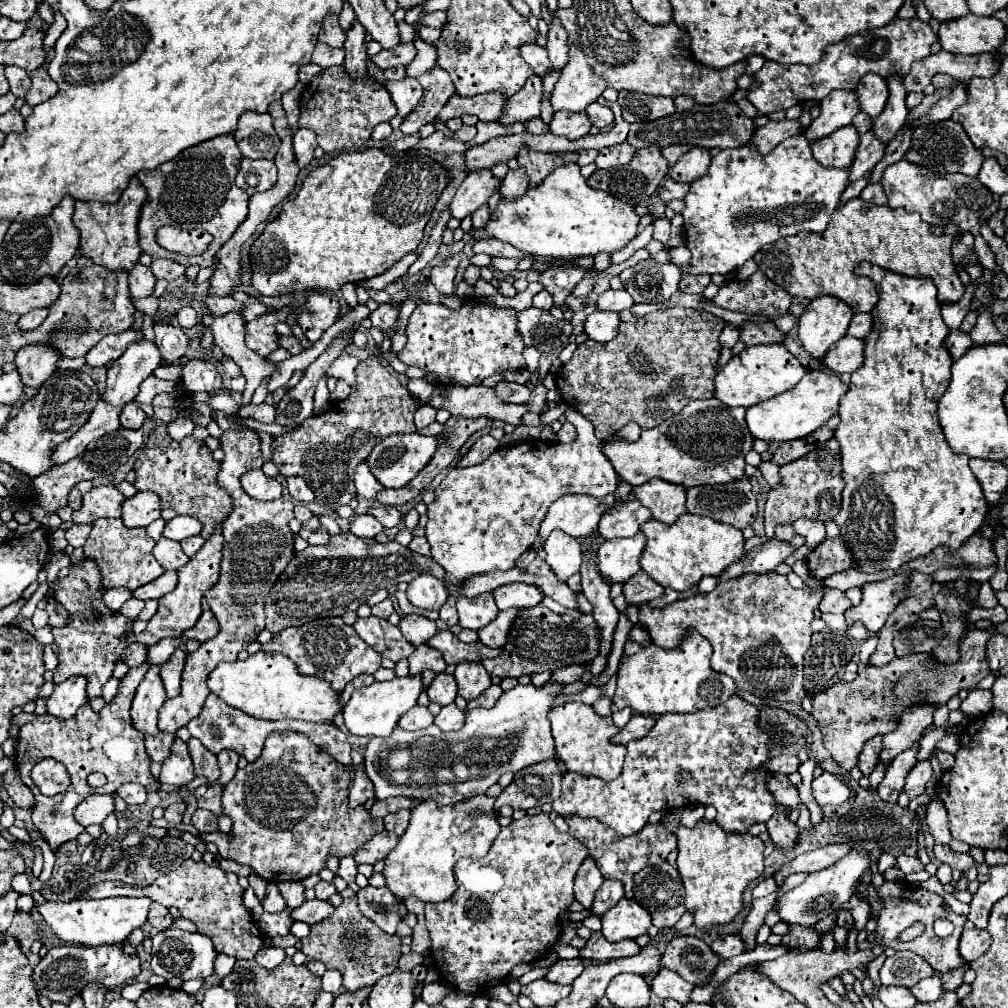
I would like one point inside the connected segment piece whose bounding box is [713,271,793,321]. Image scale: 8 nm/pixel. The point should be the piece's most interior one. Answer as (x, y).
(757, 294)

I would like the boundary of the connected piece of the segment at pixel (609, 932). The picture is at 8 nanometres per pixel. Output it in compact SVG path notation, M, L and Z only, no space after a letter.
M621 899L613 909L609 909L603 917L603 937L611 943L621 939L635 939L651 927L651 915L633 899Z

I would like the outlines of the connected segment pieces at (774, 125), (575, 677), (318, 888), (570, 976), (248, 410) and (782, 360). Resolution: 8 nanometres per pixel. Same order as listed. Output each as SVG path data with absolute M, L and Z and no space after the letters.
M769 121L767 125L759 127L759 131L755 131L755 139L751 139L751 145L759 149L759 153L767 155L771 149L775 149L781 141L803 133L803 127L799 121Z
M561 667L559 671L555 671L551 675L551 681L567 685L567 683L575 683L581 679L581 675L585 673L585 667Z
M319 881L317 885L315 885L315 893L317 893L317 899L321 899L321 901L327 901L333 893L337 893L337 889L335 889L335 885L333 883L327 883L327 881Z
M569 959L569 961L557 961L549 973L545 975L547 981L559 983L559 985L571 985L583 971L583 961L581 959Z
M267 403L249 405L249 407L243 407L241 415L243 417L253 417L253 419L263 421L263 423L273 423L275 421L275 407L273 405L267 405Z
M753 345L745 347L741 353L733 355L733 359L719 369L715 375L715 399L725 403L727 407L751 407L765 399L771 399L783 391L793 389L801 377L805 375L803 365L793 357L785 345Z

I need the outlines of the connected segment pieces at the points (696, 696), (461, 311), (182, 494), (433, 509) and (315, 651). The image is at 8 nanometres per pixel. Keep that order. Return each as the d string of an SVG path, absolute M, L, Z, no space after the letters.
M691 629L681 645L675 649L661 649L657 645L641 647L627 639L621 665L617 671L617 693L613 707L631 707L641 715L663 715L663 713L695 713L701 709L723 705L735 693L735 681L711 669L711 643Z
M471 297L459 309L423 303L407 323L407 345L397 353L405 365L417 365L435 375L439 385L481 385L485 377L507 369L525 369L523 339L517 331L517 309L493 307Z
M165 425L157 427L157 441L155 429L149 433L147 443L139 451L139 457L133 465L133 471L137 475L133 483L137 491L155 491L159 495L161 517L165 521L171 521L177 515L191 515L203 523L203 539L211 539L217 525L221 525L233 509L231 497L215 485L219 463L211 457L211 451L207 449L205 441L197 441L191 435L181 441L175 441L169 437Z
M572 407L565 411L564 416L577 427L577 439L573 443L561 445L533 439L521 445L501 447L495 453L491 453L491 457L487 457L481 465L467 469L451 469L449 475L441 481L441 485L435 489L437 497L427 507L429 521L425 527L425 537L431 545L431 557L445 569L445 589L449 597L459 597L453 595L453 585L461 585L471 575L507 571L515 567L519 555L531 549L539 533L539 525L547 515L547 509L559 497L567 493L603 497L615 491L615 469L603 455L603 443L595 437L593 425L587 423L587 419L583 419L583 415L579 415L579 411Z
M341 617L315 619L301 627L289 627L273 635L273 639L261 645L263 651L283 653L291 657L301 675L319 675L331 683L333 691L343 691L343 687L357 675L375 673L381 667L381 655L373 651L351 625L345 625Z

